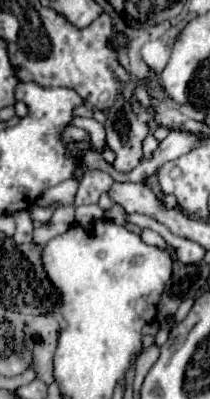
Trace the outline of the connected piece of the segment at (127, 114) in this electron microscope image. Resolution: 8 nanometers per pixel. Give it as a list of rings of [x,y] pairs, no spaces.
[[[118,96],[116,104],[106,114],[104,128],[106,142],[116,154],[116,160],[112,162],[114,170],[124,174],[134,170],[138,160],[142,160],[142,140],[148,134],[148,126],[138,122],[132,102],[124,102],[124,96]]]

